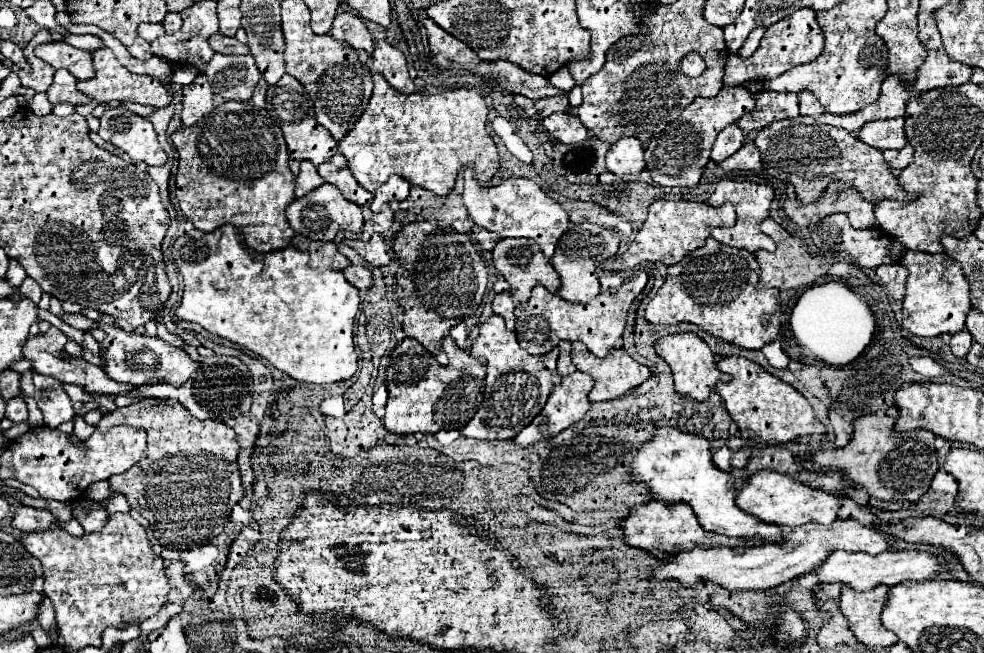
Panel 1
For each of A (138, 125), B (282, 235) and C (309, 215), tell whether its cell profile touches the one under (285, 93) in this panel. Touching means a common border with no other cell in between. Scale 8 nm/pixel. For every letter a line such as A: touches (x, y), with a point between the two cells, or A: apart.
A: apart
B: touches (284, 140)
C: apart

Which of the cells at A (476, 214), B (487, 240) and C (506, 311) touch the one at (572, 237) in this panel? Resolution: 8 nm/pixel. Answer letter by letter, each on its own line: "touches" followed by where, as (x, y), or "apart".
A: touches (557, 242)
B: apart
C: apart

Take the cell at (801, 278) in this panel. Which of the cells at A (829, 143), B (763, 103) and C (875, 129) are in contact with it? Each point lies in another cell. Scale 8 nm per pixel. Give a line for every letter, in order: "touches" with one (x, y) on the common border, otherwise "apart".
A: apart
B: apart
C: apart

